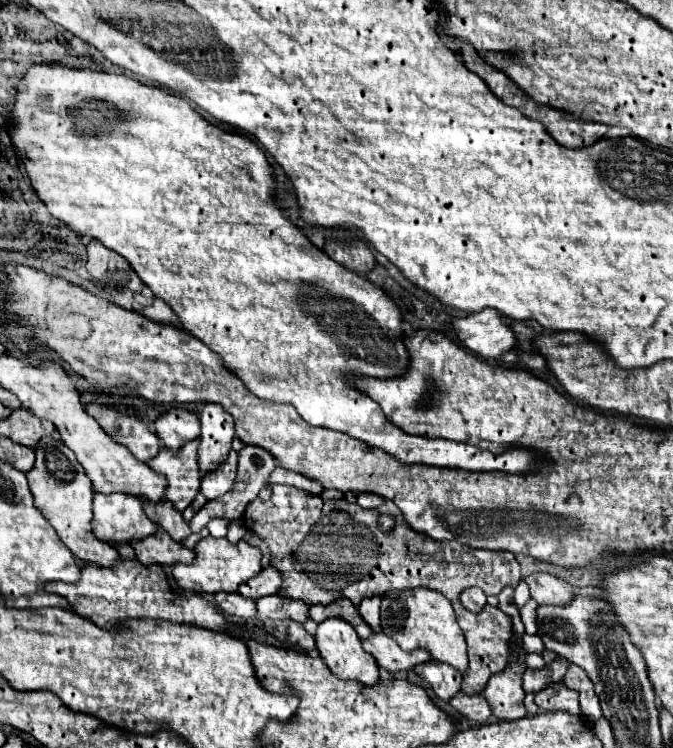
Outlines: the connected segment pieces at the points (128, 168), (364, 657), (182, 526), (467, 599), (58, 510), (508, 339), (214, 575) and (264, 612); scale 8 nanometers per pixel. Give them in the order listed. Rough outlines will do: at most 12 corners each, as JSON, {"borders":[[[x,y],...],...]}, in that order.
{"borders":[[[32,65],[48,213],[266,403],[406,465],[400,309],[280,215],[264,151],[126,75]],[[342,619],[316,629],[316,647],[340,679],[380,681],[376,659]],[[170,501],[156,505],[156,523],[176,541],[192,533]],[[476,587],[460,595],[464,609],[478,613],[486,605],[486,595]],[[44,437],[26,473],[34,505],[76,559],[112,565],[92,535],[92,483]],[[492,309],[456,317],[458,339],[484,359],[516,347]],[[204,537],[190,565],[174,563],[182,591],[232,593],[260,573],[246,541]],[[268,595],[256,601],[258,619],[308,621],[308,605]]]}

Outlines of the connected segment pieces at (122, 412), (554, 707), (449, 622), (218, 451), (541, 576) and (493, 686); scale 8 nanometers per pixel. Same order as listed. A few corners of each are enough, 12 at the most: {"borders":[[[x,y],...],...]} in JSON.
{"borders":[[[126,407],[84,409],[136,459],[160,451],[160,439]],[[564,685],[536,693],[544,711],[580,715],[578,693]],[[424,587],[382,597],[382,631],[404,651],[468,667],[450,601]],[[214,403],[200,413],[200,471],[218,469],[234,441],[234,419]],[[550,573],[524,581],[538,605],[566,605],[572,587]],[[522,643],[512,663],[490,677],[486,691],[492,715],[502,721],[526,717]]]}

